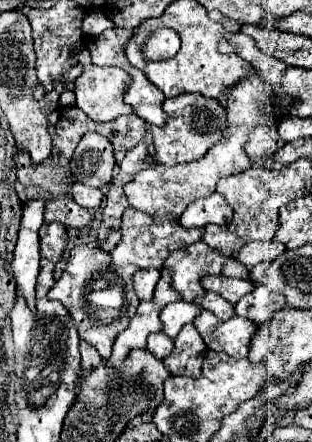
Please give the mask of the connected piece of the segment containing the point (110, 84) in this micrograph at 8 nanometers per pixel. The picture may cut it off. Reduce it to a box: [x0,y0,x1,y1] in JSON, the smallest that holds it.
[73,45,131,123]

